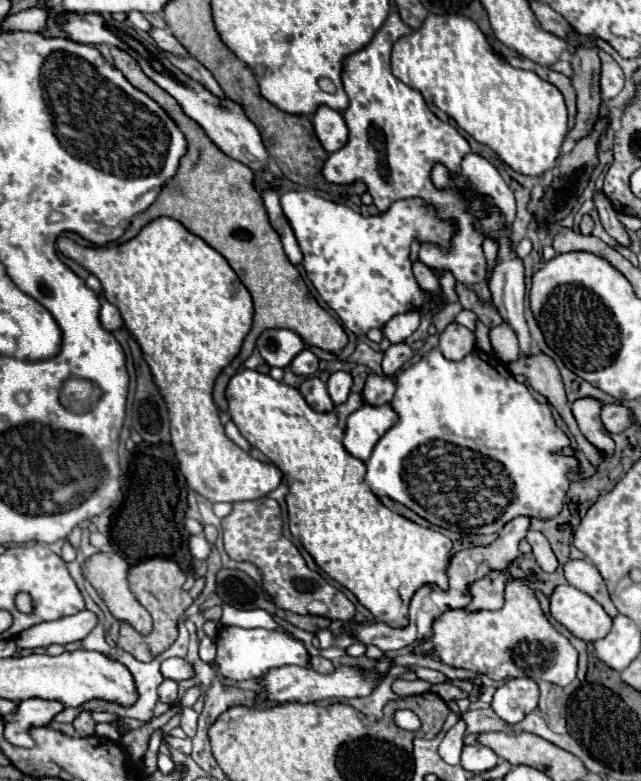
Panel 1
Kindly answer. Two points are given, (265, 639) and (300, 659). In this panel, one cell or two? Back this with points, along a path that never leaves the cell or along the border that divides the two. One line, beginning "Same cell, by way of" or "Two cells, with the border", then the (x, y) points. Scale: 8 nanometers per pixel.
Same cell, by way of (291, 657)

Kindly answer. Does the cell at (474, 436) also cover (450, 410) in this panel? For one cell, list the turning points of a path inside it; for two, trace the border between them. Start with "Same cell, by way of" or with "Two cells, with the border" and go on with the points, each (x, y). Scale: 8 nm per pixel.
Same cell, by way of (469, 418)

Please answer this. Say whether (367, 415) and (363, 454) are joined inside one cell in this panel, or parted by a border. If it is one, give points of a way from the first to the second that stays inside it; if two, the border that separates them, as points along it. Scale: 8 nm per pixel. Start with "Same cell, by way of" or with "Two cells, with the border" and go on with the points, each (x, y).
Same cell, by way of (363, 432)

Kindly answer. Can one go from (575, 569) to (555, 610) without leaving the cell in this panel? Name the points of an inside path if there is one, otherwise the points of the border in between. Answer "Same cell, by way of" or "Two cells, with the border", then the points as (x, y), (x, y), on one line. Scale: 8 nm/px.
Two cells, with the border (566, 583), (594, 598), (604, 608), (606, 614), (613, 619)

